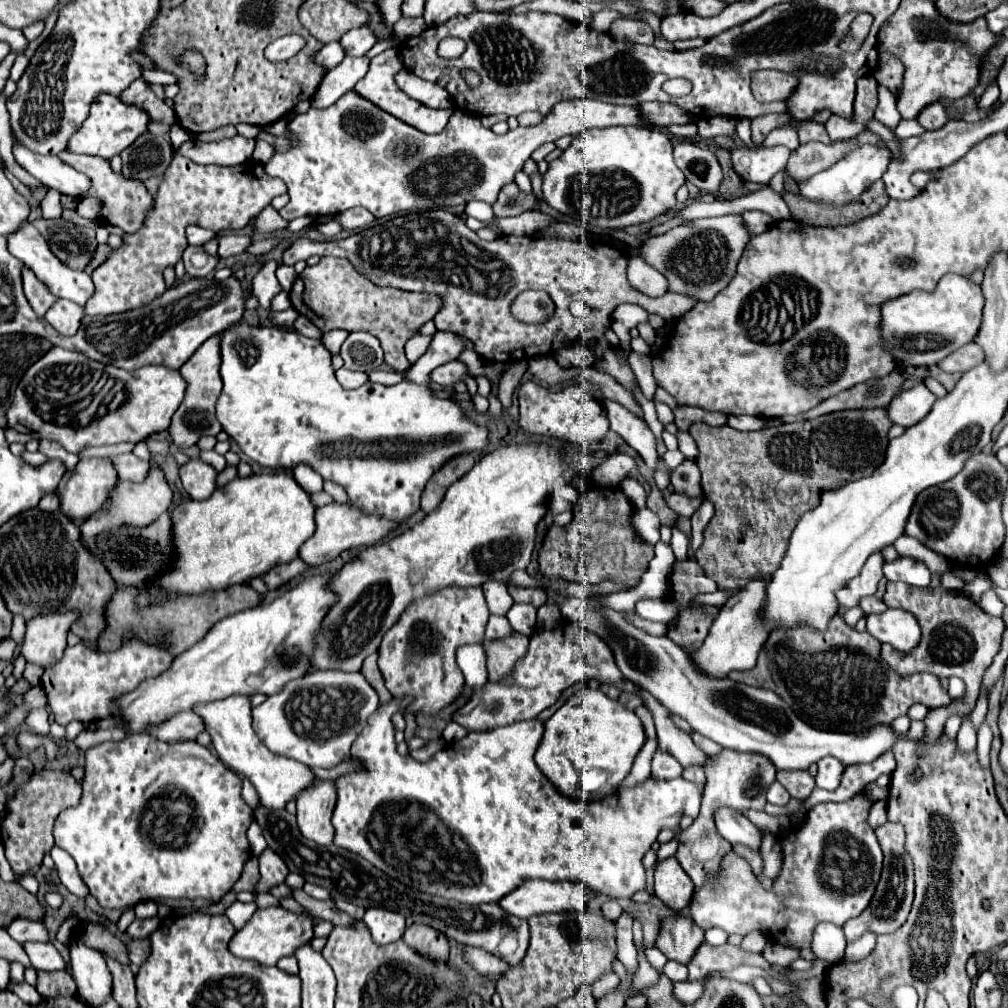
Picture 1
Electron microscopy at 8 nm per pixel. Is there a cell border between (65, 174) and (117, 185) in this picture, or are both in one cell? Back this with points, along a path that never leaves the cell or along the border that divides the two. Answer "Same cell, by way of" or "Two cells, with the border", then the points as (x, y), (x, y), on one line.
Two cells, with the border (58, 156), (68, 165), (73, 165), (74, 169), (86, 173), (92, 180), (92, 191), (87, 192), (85, 198)

